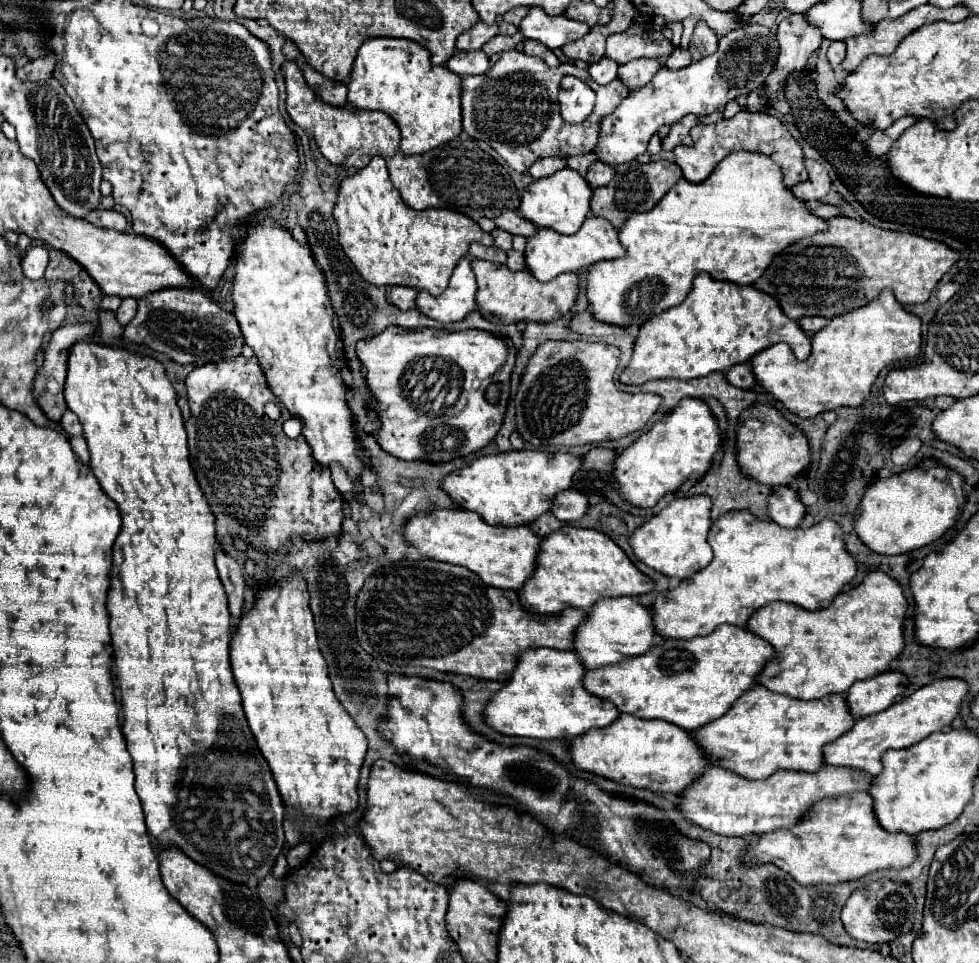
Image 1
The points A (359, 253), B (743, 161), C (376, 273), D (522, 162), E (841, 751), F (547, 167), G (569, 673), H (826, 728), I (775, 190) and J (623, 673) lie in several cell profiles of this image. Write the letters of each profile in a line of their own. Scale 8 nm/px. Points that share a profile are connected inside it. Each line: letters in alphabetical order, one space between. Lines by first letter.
A C
B I
D
E
F
G
H
J

